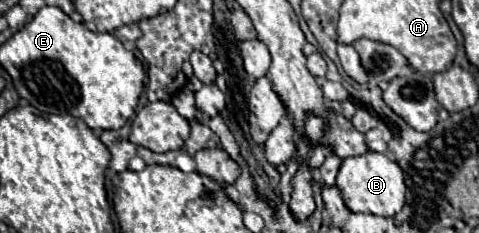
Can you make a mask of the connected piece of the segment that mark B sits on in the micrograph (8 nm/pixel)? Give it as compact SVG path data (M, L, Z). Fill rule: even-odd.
M375 151L343 159L341 169L337 173L337 189L341 191L345 205L353 213L373 213L381 217L393 217L395 213L399 213L401 207L405 205L405 191L407 191L401 167L387 155Z

